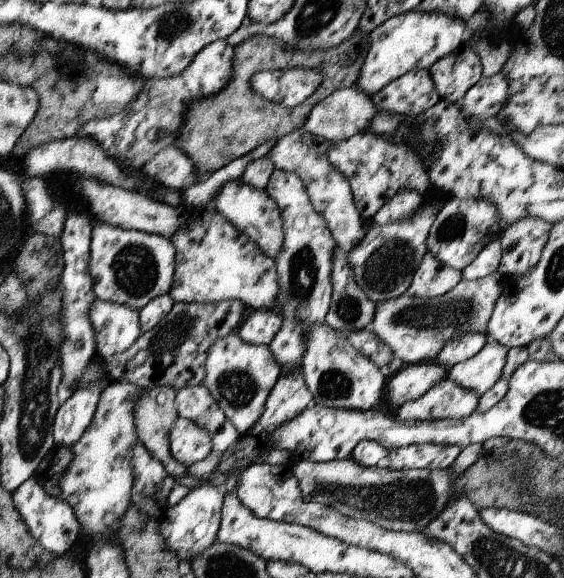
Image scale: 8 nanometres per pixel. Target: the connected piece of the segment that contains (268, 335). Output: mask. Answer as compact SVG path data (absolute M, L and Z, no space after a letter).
M254 309L254 312L244 321L243 325L237 328L238 336L242 341L253 345L266 345L274 339L274 335L280 331L282 317L278 311L272 309Z

